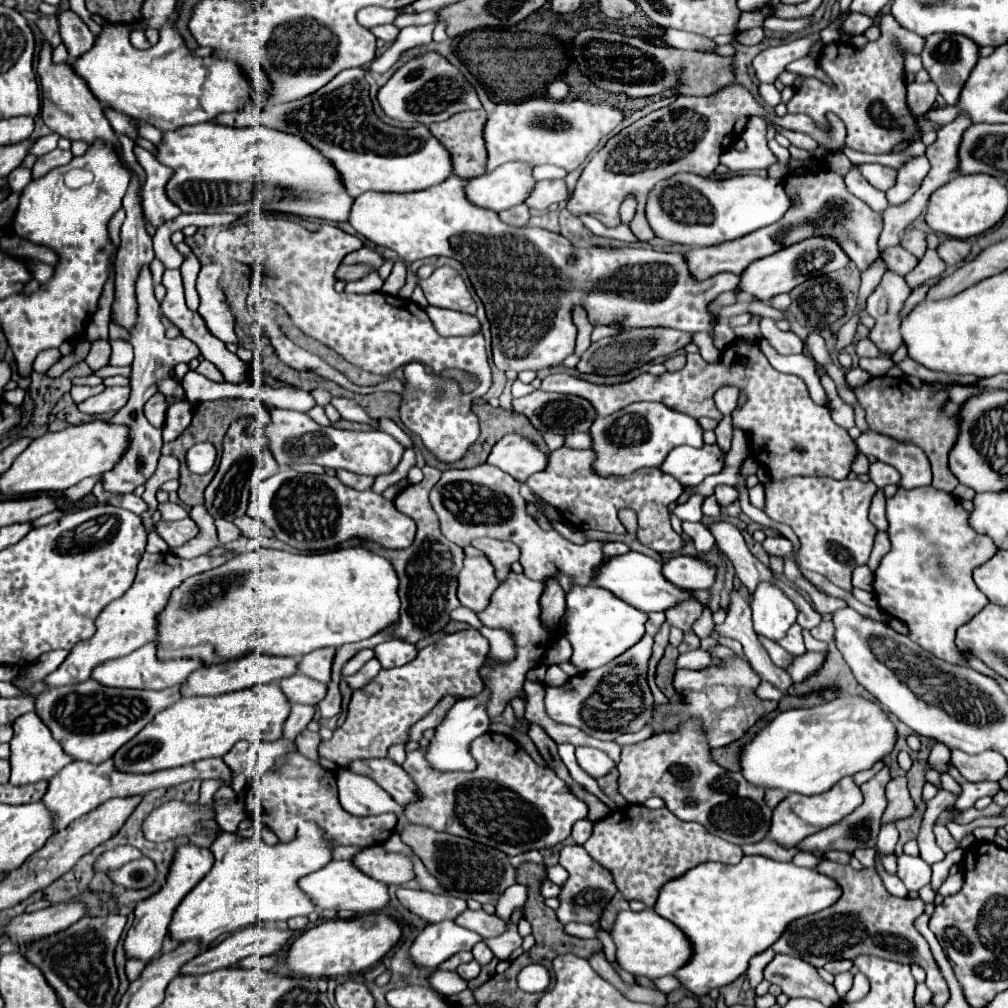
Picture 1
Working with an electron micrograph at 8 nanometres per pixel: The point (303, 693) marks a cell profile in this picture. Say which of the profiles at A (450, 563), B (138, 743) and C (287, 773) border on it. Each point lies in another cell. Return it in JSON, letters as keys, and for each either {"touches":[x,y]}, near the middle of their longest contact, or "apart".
{"A":{"touches":[324,695]},"B":{"touches":[283,693]},"C":"apart"}

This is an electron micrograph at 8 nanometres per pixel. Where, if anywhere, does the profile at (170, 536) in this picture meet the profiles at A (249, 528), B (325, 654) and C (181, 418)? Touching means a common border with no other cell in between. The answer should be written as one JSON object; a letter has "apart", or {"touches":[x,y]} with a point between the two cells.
{"A":"apart","B":"apart","C":"apart"}

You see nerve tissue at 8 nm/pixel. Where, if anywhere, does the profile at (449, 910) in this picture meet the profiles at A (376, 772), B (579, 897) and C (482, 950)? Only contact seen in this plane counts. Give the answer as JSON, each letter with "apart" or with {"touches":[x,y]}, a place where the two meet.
{"A":"apart","B":"apart","C":"apart"}

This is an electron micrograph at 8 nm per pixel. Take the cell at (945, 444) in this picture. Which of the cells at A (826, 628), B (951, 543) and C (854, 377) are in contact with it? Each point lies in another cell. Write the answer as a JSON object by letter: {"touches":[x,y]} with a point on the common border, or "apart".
{"A":"apart","B":{"touches":[941,490]},"C":{"touches":[859,385]}}

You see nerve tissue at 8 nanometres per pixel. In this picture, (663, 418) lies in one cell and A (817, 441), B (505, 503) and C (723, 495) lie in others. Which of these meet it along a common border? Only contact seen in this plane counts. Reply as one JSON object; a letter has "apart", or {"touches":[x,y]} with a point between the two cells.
{"A":{"touches":[650,401]},"B":"apart","C":"apart"}

